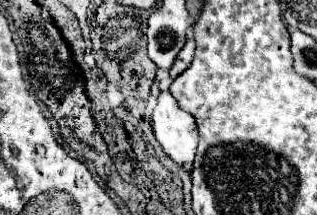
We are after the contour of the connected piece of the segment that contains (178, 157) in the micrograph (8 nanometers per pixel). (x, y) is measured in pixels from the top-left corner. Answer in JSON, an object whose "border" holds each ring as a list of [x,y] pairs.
{"border":[[[169,91],[159,93],[157,107],[153,111],[153,133],[163,149],[163,153],[179,167],[191,169],[197,147],[195,119],[179,109],[177,101]]]}

